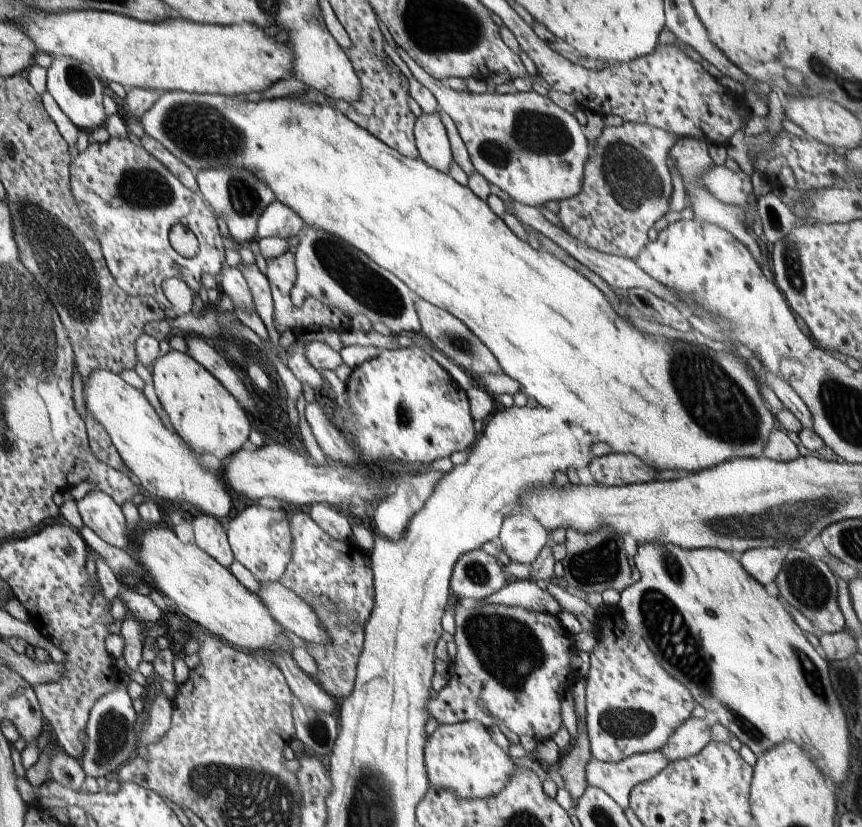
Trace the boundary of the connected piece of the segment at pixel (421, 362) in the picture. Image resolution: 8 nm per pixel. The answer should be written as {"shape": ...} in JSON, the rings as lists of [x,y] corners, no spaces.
{"shape":[[[398,347],[395,349],[381,349],[381,352],[376,355],[376,358],[367,360],[364,364],[352,369],[346,383],[346,390],[349,398],[349,418],[346,419],[346,428],[354,436],[356,436],[356,446],[361,450],[361,458],[364,464],[368,462],[385,463],[390,460],[396,463],[414,463],[414,462],[428,462],[428,464],[438,460],[439,458],[446,458],[453,452],[468,451],[476,442],[476,428],[474,427],[474,419],[471,413],[467,391],[465,391],[440,365],[437,359],[432,358],[420,347]]]}

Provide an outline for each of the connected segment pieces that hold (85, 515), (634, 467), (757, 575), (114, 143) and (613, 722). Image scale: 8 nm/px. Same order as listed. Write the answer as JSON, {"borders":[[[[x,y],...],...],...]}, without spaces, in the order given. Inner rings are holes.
{"borders":[[[[94,489],[77,501],[83,522],[112,546],[121,548],[133,557],[133,544],[126,528],[122,507],[106,492]]],[[[608,454],[608,456],[594,457],[593,461],[589,464],[589,470],[592,476],[595,478],[596,484],[600,485],[610,485],[613,487],[621,487],[624,485],[634,484],[634,483],[649,483],[652,481],[657,481],[656,473],[661,471],[656,471],[652,466],[644,464],[640,458],[636,458],[634,454]]],[[[760,547],[742,553],[741,565],[748,574],[766,586],[775,580],[786,557],[785,549],[779,547]]],[[[110,137],[108,142],[101,144],[95,140],[81,154],[72,159],[71,166],[71,191],[75,195],[79,210],[87,218],[92,230],[96,231],[100,244],[103,246],[104,258],[107,258],[108,268],[120,281],[119,287],[129,295],[153,296],[164,308],[171,308],[170,301],[163,293],[162,283],[169,278],[176,277],[183,280],[194,292],[199,291],[201,276],[210,273],[218,277],[225,263],[223,239],[218,230],[217,216],[208,206],[201,194],[190,190],[186,185],[173,175],[166,165],[154,158],[142,145],[134,144],[130,139],[120,140]],[[174,224],[182,224],[192,230],[199,242],[196,255],[192,258],[182,257],[168,241],[168,233]],[[122,260],[132,262],[134,278],[125,279],[120,274]]],[[[604,605],[594,620],[599,627],[598,635],[595,636],[597,645],[589,654],[589,671],[585,676],[585,725],[591,755],[603,763],[617,763],[633,754],[661,749],[672,733],[690,718],[695,707],[692,693],[660,666],[641,632],[624,620],[617,605]]]]}

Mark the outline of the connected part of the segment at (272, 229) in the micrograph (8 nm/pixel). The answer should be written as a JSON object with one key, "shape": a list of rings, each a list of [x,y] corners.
{"shape":[[[280,201],[271,202],[257,220],[257,238],[278,237],[284,240],[298,236],[303,220]]]}

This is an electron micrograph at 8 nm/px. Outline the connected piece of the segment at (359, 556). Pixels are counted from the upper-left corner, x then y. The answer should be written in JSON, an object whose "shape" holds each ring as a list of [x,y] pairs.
{"shape":[[[298,512],[290,518],[290,528],[293,536],[293,555],[281,578],[282,584],[304,600],[328,596],[329,600],[344,609],[349,617],[364,625],[371,615],[375,597],[368,554],[362,552],[352,541],[349,544],[338,543],[304,512]]]}

